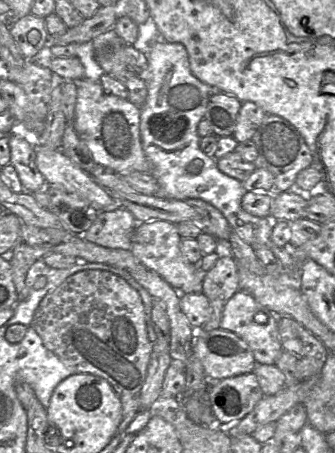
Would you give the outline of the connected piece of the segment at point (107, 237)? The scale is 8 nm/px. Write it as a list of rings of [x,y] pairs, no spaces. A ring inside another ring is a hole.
[[[125,208],[100,211],[83,237],[102,247],[130,250],[138,222]]]

